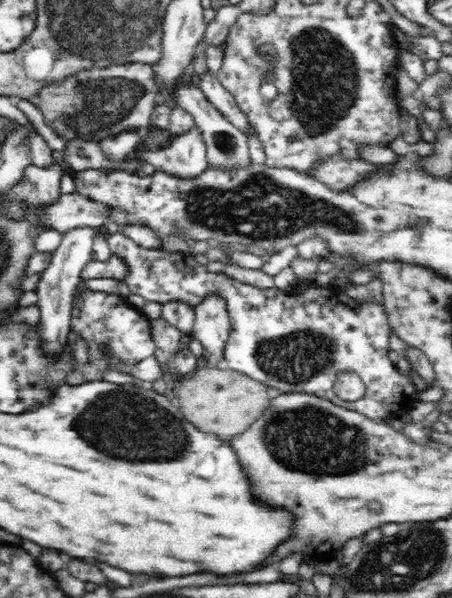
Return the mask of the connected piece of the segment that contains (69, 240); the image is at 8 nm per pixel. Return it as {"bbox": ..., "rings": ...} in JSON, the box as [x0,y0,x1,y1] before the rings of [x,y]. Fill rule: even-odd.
{"bbox":[35,226,97,355],"rings":[[[88,226],[73,228],[63,234],[63,241],[53,252],[53,258],[41,280],[35,288],[38,293],[38,307],[40,307],[40,334],[42,354],[57,355],[61,353],[66,339],[70,336],[70,318],[74,299],[74,290],[81,286],[79,280],[82,271],[93,253],[93,240],[97,228]]]}

